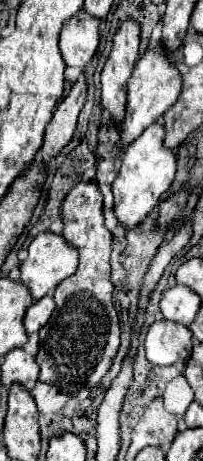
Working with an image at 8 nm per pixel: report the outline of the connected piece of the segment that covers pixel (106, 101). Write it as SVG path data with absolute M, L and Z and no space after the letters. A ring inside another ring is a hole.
M132 20L120 24L114 34L114 46L110 58L102 70L102 112L106 118L120 124L124 118L124 106L128 102L128 78L132 76L134 64L138 60L140 26Z

